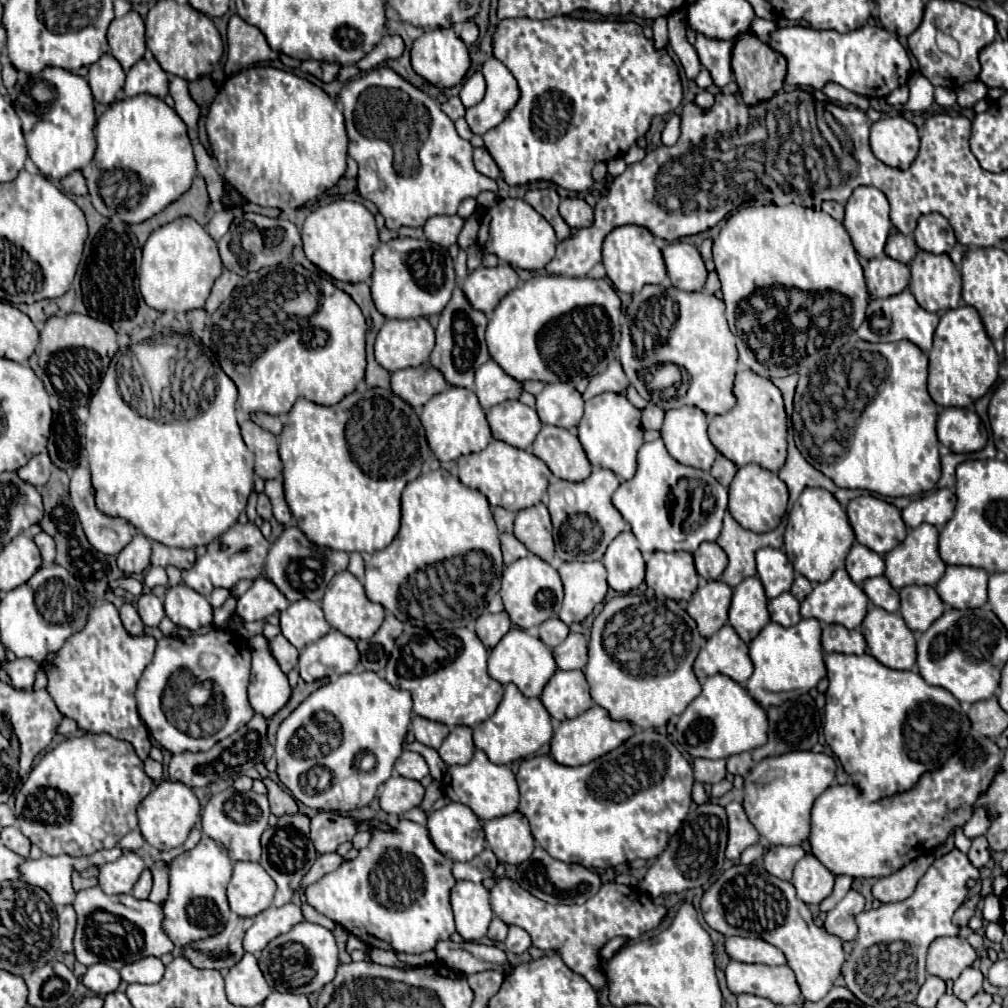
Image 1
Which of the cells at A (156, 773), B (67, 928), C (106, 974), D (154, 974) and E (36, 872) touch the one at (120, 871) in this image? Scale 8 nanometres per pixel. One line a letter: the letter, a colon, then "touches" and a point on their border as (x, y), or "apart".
A: apart
B: apart
C: apart
D: apart
E: touches (111, 861)

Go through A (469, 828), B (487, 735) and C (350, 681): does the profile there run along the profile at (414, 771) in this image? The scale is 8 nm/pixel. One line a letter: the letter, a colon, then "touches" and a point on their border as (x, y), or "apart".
A: apart
B: apart
C: touches (395, 760)

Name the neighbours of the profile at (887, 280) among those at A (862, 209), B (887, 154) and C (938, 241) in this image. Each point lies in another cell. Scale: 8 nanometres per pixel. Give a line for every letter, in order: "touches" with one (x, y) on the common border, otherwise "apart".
A: touches (875, 256)
B: apart
C: apart

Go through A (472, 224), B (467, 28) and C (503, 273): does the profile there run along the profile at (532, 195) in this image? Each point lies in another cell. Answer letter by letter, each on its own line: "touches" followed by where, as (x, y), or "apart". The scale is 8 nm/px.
A: apart
B: apart
C: apart

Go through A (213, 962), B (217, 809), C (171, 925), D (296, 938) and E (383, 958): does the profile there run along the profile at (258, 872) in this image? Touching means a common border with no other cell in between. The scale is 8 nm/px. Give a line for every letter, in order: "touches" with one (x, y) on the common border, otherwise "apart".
A: touches (241, 916)
B: touches (246, 860)
C: touches (226, 889)
D: apart
E: apart

